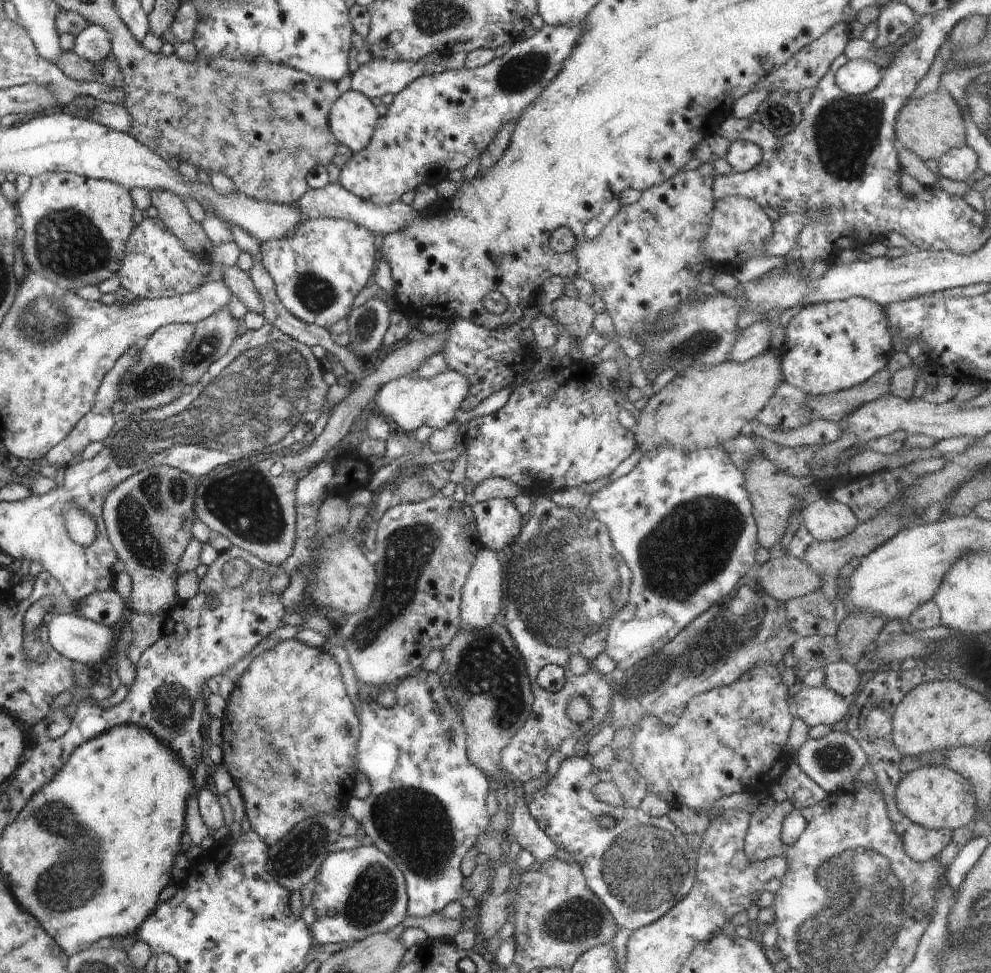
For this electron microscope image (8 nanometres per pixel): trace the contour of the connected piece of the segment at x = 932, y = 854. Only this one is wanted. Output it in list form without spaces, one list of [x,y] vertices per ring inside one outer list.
[[[912,823],[901,836],[905,854],[915,862],[925,862],[938,857],[952,841],[949,829],[926,829]]]

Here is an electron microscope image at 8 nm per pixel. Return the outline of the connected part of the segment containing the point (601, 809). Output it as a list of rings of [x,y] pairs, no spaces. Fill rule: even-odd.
[[[589,757],[566,758],[555,777],[550,779],[548,786],[533,795],[526,795],[527,808],[533,819],[542,821],[540,826],[543,832],[557,848],[574,856],[575,863],[581,867],[584,874],[588,889],[610,912],[619,930],[636,931],[657,922],[693,890],[697,852],[688,845],[687,836],[669,820],[668,816],[654,817],[644,814],[639,808],[624,808],[599,802],[591,792],[598,782],[591,763]],[[603,814],[618,820],[615,828],[606,830],[600,826],[599,819]]]

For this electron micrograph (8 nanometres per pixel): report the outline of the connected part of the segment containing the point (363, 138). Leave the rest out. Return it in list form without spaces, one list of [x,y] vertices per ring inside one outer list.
[[[350,89],[335,101],[330,110],[330,133],[353,154],[358,153],[370,143],[378,118],[371,100]]]

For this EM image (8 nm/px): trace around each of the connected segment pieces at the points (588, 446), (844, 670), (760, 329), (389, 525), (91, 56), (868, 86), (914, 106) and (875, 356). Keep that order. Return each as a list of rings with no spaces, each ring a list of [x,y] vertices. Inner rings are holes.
[[[541,292],[536,293],[531,301],[531,306],[527,307],[523,313],[522,319],[511,326],[501,327],[495,330],[487,330],[485,327],[480,327],[479,325],[473,324],[471,321],[463,320],[458,318],[454,320],[446,331],[446,340],[444,342],[444,349],[442,351],[443,358],[445,359],[447,369],[458,372],[461,376],[467,378],[470,389],[469,394],[466,399],[462,402],[462,408],[464,410],[474,410],[478,404],[480,404],[484,399],[489,397],[494,392],[498,392],[505,388],[506,386],[514,386],[512,394],[510,394],[510,399],[507,404],[498,410],[494,414],[489,416],[484,416],[481,418],[474,418],[468,423],[468,432],[462,437],[466,438],[467,444],[466,448],[466,462],[468,465],[464,467],[466,478],[478,487],[483,481],[493,477],[501,477],[510,480],[512,483],[520,486],[523,491],[527,491],[530,494],[548,494],[554,493],[555,491],[560,491],[562,489],[567,489],[569,487],[576,487],[581,485],[586,485],[597,478],[602,478],[602,476],[608,476],[616,470],[617,466],[625,461],[635,450],[637,443],[635,442],[634,432],[624,429],[617,420],[617,415],[624,408],[631,408],[631,403],[627,396],[622,396],[617,394],[617,387],[613,386],[613,382],[606,381],[606,378],[596,377],[595,370],[592,368],[593,363],[584,364],[584,362],[576,362],[572,366],[562,369],[553,364],[547,364],[547,356],[544,352],[539,351],[535,346],[523,347],[520,344],[519,334],[522,330],[528,329],[531,326],[532,320],[541,312],[542,309],[542,294]],[[618,399],[621,404],[618,405],[615,400]]]
[[[837,661],[825,667],[825,686],[840,694],[847,702],[854,702],[860,686],[860,673],[847,661]]]
[[[768,320],[756,322],[740,332],[733,350],[730,352],[729,361],[744,364],[771,348],[772,329]]]
[[[434,495],[430,499],[418,503],[398,502],[395,500],[392,507],[380,518],[380,524],[378,524],[376,530],[378,531],[376,534],[375,549],[378,562],[374,566],[377,577],[376,591],[370,605],[364,611],[359,611],[348,616],[346,624],[336,628],[336,631],[342,636],[342,640],[344,640],[344,646],[342,647],[348,653],[348,660],[350,661],[350,666],[352,666],[357,682],[367,686],[385,688],[389,684],[391,685],[394,682],[398,682],[398,680],[402,680],[402,678],[408,678],[412,674],[422,671],[425,664],[424,660],[427,660],[430,652],[446,646],[450,642],[450,638],[454,638],[454,634],[460,628],[460,590],[464,587],[464,580],[466,580],[468,572],[473,566],[475,555],[480,550],[481,545],[478,542],[479,533],[477,532],[473,511],[466,503],[458,503],[452,497]]]
[[[89,25],[75,36],[76,45],[73,47],[78,57],[98,64],[111,54],[111,41],[106,30],[101,25]]]
[[[845,60],[843,66],[835,73],[835,84],[841,92],[854,97],[876,89],[882,79],[881,68],[866,60]]]
[[[943,85],[920,99],[910,98],[895,126],[898,144],[916,153],[924,162],[929,159],[938,161],[946,152],[963,148],[966,145],[966,132],[961,108]]]
[[[853,297],[844,301],[804,305],[785,329],[785,345],[779,354],[783,380],[808,396],[837,393],[856,387],[887,367],[894,353],[892,338],[885,308],[866,298]]]

